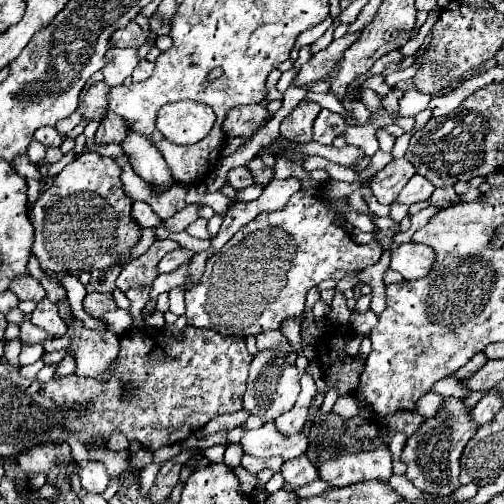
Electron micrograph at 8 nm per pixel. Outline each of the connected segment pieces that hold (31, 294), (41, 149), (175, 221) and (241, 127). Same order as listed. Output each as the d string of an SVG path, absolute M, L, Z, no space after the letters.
M32 276L28 278L16 278L16 282L12 282L12 292L20 298L20 300L34 300L38 302L46 292L42 290L40 282Z
M33 139L30 143L30 146L28 147L27 156L32 163L40 166L41 160L46 155L46 150L47 148L44 145Z
M190 204L190 206L186 206L186 208L180 210L178 214L174 214L170 220L166 220L166 224L170 226L172 232L182 232L188 224L192 224L192 222L198 218L200 206L202 206L202 204Z
M262 104L238 106L236 110L228 110L222 130L232 138L250 138L262 124L266 124L270 112Z

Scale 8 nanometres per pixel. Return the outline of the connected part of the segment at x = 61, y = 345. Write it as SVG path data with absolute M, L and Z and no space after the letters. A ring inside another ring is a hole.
M76 316L68 324L68 330L66 330L64 338L62 336L60 338L48 336L44 330L40 330L38 326L34 326L26 318L24 324L20 326L20 340L22 340L22 344L40 344L40 346L44 346L46 352L60 352L60 350L64 350L68 356L74 358L74 364L76 364L76 372L74 374L76 376L90 376L90 378L96 376L96 378L102 380L107 380L110 377L111 366L114 364L119 352L119 338L117 335L109 331L102 334L98 330L90 330ZM104 337L107 338L104 339Z

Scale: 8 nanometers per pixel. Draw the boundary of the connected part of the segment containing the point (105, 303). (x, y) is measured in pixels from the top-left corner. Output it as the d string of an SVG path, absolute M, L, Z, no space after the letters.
M92 292L92 294L86 294L86 298L84 298L84 310L86 310L86 314L90 314L94 320L100 320L100 322L106 326L106 322L102 320L102 314L104 314L104 312L118 310L118 304L116 304L116 300L114 300L112 294Z

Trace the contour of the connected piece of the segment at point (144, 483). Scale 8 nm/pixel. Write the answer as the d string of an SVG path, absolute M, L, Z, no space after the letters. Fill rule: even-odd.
M148 464L142 474L140 474L140 488L142 488L142 496L150 502L150 492L152 492L152 486L156 484L156 474L160 470L160 464Z

